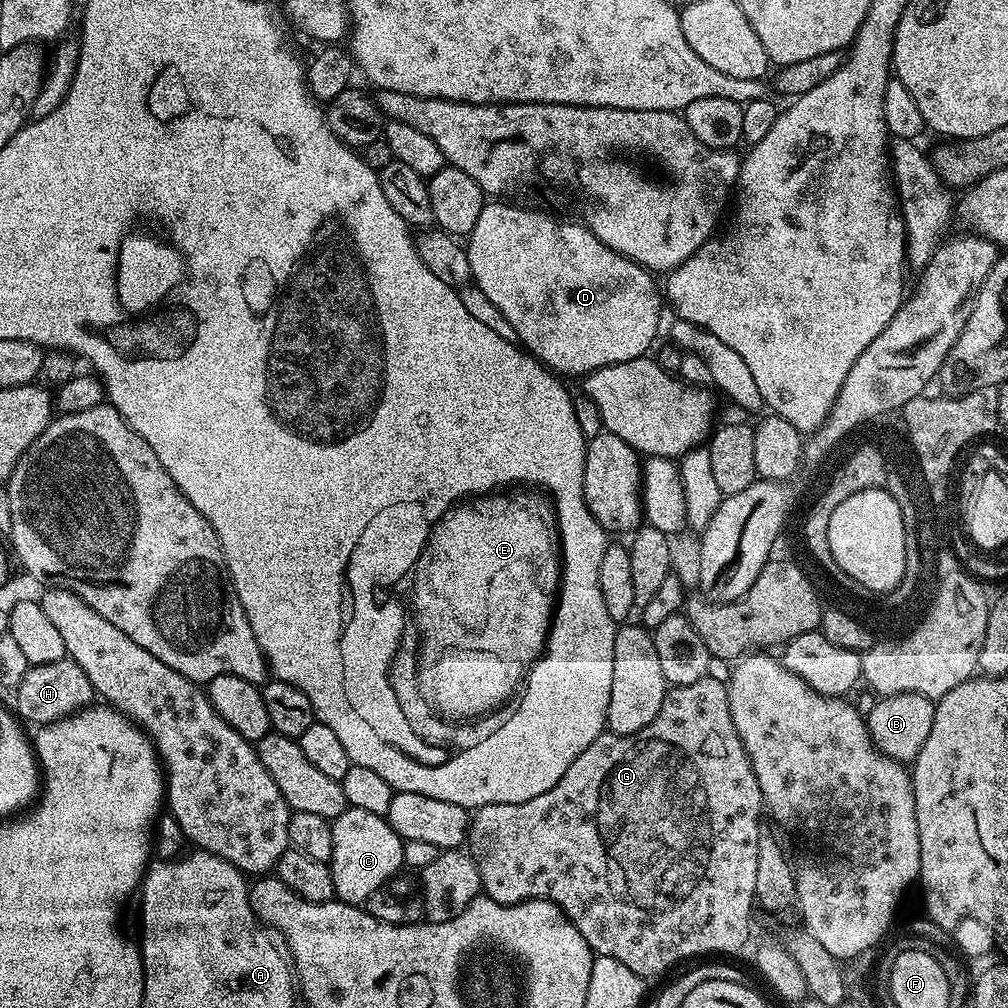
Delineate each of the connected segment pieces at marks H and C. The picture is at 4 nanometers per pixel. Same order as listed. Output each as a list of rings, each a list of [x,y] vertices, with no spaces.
[[[67,658],[58,662],[33,664],[28,672],[15,685],[16,708],[14,712],[21,721],[29,720],[32,726],[53,724],[56,720],[65,720],[83,708],[89,707],[97,699],[90,678],[86,678],[86,670],[78,666],[78,662]]]
[[[347,808],[332,821],[334,834],[334,854],[330,861],[334,878],[335,899],[346,904],[363,905],[364,901],[378,890],[386,881],[391,880],[404,868],[402,850],[404,841],[385,817],[370,814],[370,810]]]

